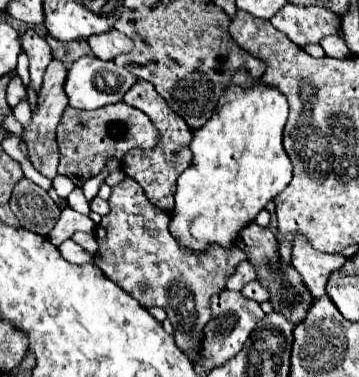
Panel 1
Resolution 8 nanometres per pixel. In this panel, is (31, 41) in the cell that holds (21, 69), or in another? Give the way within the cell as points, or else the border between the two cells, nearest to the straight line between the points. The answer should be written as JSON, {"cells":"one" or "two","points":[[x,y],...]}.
{"cells":"two","points":[[22,51],[26,53],[26,56],[29,60],[29,87]]}

